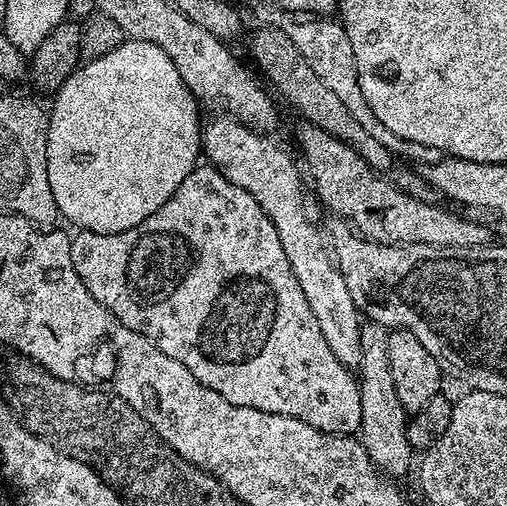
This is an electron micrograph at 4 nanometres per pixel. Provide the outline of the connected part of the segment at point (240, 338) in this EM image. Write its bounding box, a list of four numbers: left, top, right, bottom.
[70,167,362,435]

